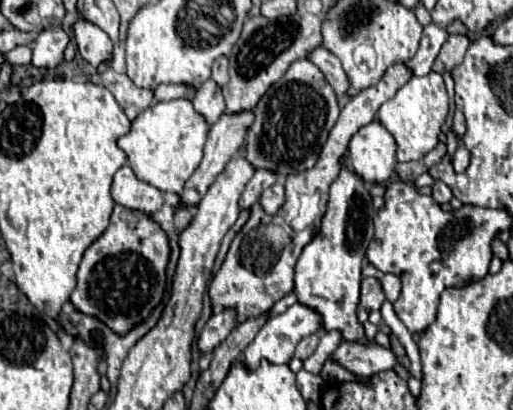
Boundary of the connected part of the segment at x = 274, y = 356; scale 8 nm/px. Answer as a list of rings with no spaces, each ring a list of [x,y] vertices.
[[[295,302],[291,308],[287,308],[283,314],[277,314],[267,320],[267,324],[259,330],[255,340],[245,348],[243,362],[249,370],[255,370],[261,362],[261,358],[267,358],[271,364],[287,364],[293,358],[295,346],[301,338],[307,334],[317,334],[321,330],[321,314],[301,302]]]

